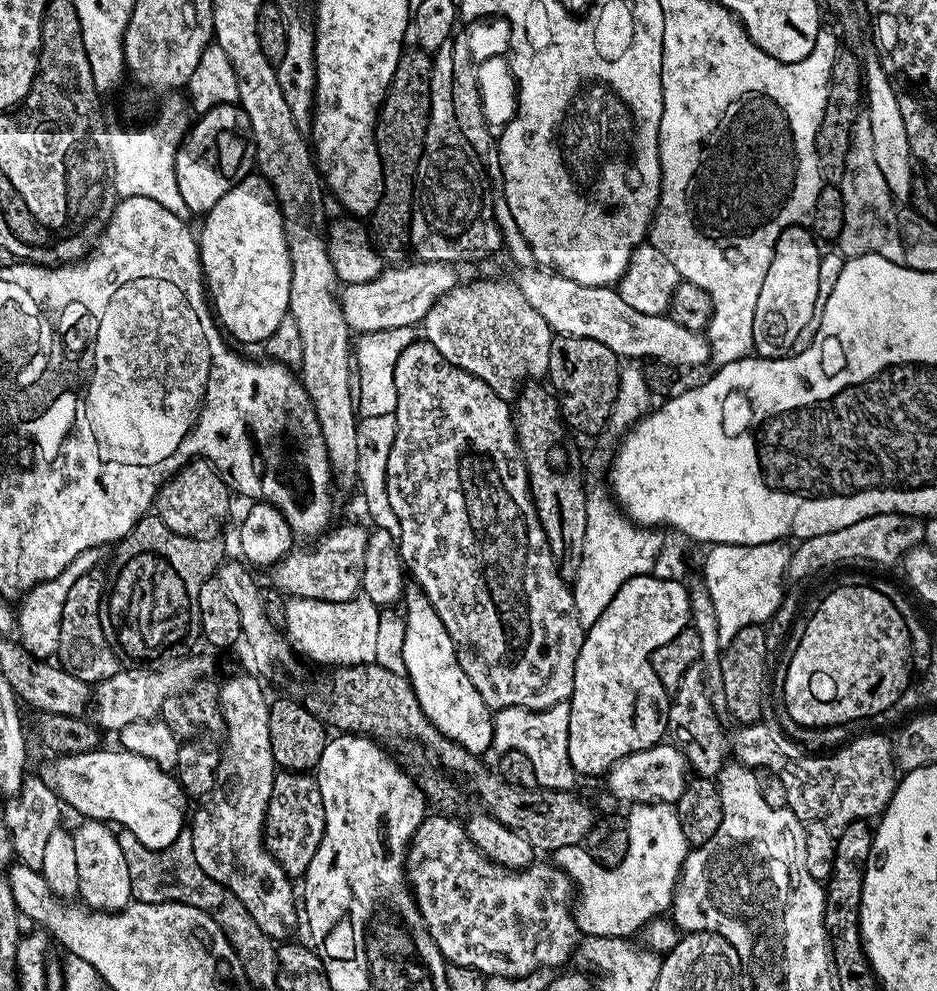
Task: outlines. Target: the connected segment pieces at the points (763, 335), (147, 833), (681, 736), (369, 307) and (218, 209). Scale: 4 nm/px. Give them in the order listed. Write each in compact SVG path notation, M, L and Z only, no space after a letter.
M804 226L787 228L778 238L770 258L770 270L766 270L766 278L762 278L758 307L754 310L752 347L757 357L774 360L789 355L797 347L796 339L803 334L804 327L817 319L821 303L818 298L818 262L822 248L819 246L813 233Z
M104 751L83 752L73 756L57 755L45 766L42 779L67 807L69 804L74 811L81 812L81 817L89 820L103 820L113 825L121 824L119 827L123 831L134 834L134 838L138 838L138 842L142 842L142 846L147 848L169 848L186 828L186 816L184 820L186 797L175 775L169 774L154 762L133 752Z
M699 667L686 670L682 682L678 682L678 686L671 693L670 703L666 708L666 732L669 737L673 736L671 739L675 741L680 751L684 753L684 757L687 760L687 767L700 778L719 777L720 769L726 763L726 757L724 757L726 742L724 746L724 740L720 737L720 724L716 721L715 715L717 716L717 713L714 711L712 703L708 700L708 689L704 686L703 671Z
M442 260L408 263L385 267L380 276L370 282L343 285L342 311L353 333L396 330L398 327L412 328L419 325L428 311L461 283L455 263Z
M250 174L246 179L239 180L226 194L222 194L222 198L214 202L203 220L204 229L198 232L200 267L215 319L229 337L232 335L244 344L263 345L270 334L274 334L278 322L288 315L290 302L290 250L286 246L286 230L276 204L276 195L263 176Z

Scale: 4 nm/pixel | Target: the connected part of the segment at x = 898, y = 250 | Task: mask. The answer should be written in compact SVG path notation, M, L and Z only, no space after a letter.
M866 114L857 116L854 122L852 141L842 164L844 177L838 180L838 185L845 202L845 221L838 239L840 255L851 258L878 254L895 264L904 263L898 204L886 186L886 178L882 178L882 170L878 170L878 161L874 159L874 137L870 130L870 118Z

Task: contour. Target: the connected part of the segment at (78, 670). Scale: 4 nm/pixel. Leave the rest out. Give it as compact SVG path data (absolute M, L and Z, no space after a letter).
M95 571L82 574L67 591L65 604L62 606L58 648L54 655L60 667L89 686L101 684L106 678L114 678L114 674L122 667L120 657L112 649L102 630L100 603L104 597L105 581L101 577L99 580L96 575Z

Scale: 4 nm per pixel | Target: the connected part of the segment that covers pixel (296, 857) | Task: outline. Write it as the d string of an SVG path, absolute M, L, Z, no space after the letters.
M277 771L264 819L264 845L289 878L303 877L324 837L326 814L315 775Z

